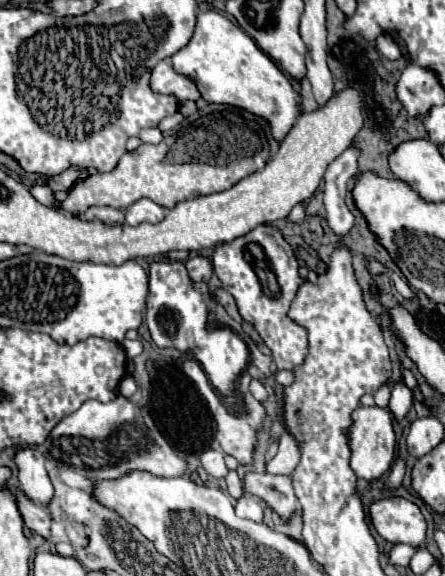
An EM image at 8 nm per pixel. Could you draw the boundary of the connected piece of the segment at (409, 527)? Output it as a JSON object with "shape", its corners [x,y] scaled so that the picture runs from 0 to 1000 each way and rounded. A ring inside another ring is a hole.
{"shape":[[[854,863],[827,877],[827,894],[854,932],[876,943],[948,950],[957,943],[957,901],[939,877],[908,863]]]}

